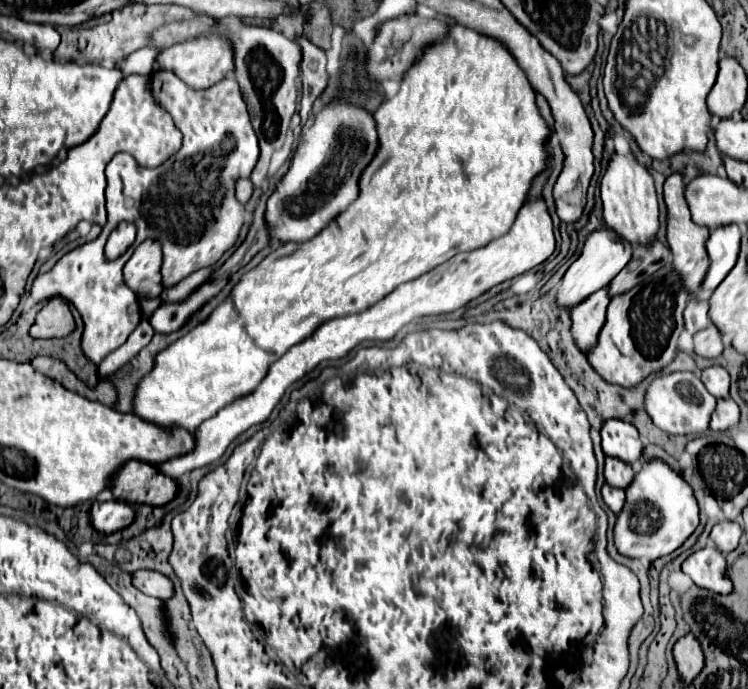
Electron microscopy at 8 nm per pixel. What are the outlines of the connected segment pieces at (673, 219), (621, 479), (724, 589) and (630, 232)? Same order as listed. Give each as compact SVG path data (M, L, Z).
M672 173L670 177L666 177L666 181L664 181L664 203L666 203L666 209L668 209L666 239L668 239L668 245L670 245L672 257L674 257L672 263L674 263L676 271L680 271L680 275L684 275L684 285L694 295L698 291L706 271L708 271L708 265L710 265L708 253L706 253L706 239L708 239L710 231L708 231L708 227L700 227L692 221L690 209L688 209L686 197L684 197L684 189L686 189L686 183L684 183L682 173Z
M606 457L604 477L606 477L606 483L610 483L612 487L626 489L628 483L632 483L632 479L634 479L634 469L616 457Z
M708 545L700 551L694 551L684 563L682 571L690 575L690 579L708 591L726 595L732 591L732 581L726 571L726 559L724 553L716 551L716 547Z
M614 153L608 161L606 173L600 181L600 195L604 201L604 221L610 229L626 237L632 245L650 243L658 233L658 201L654 191L654 179L646 167L642 167L634 155Z

